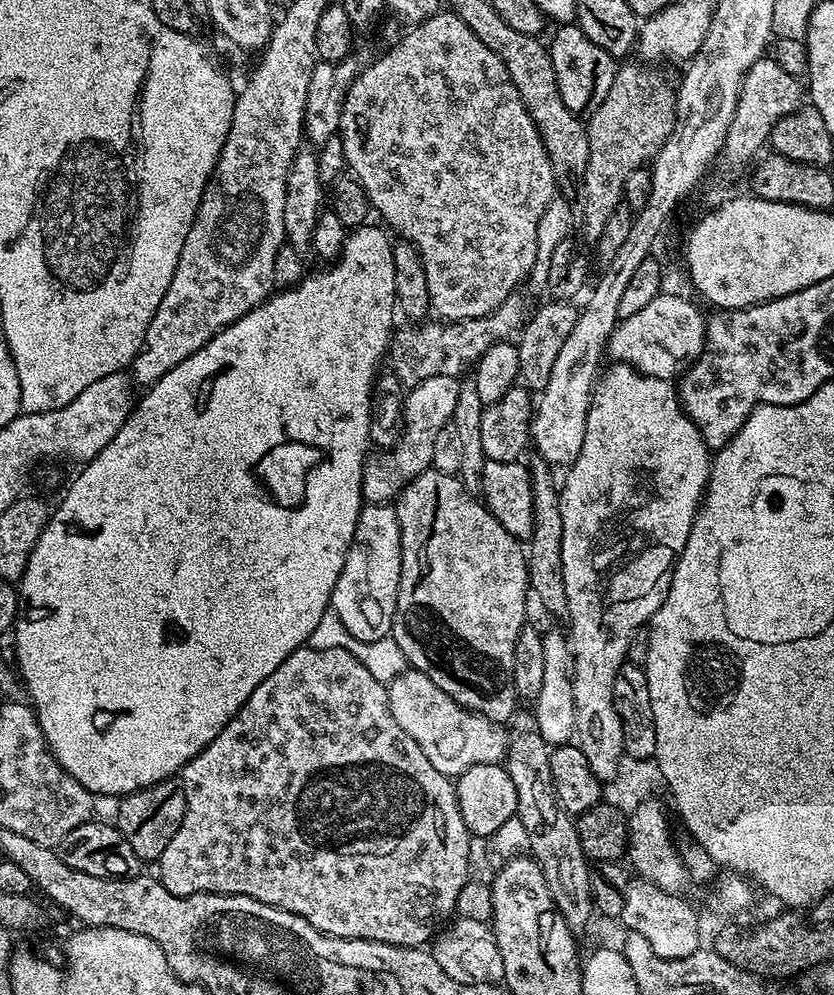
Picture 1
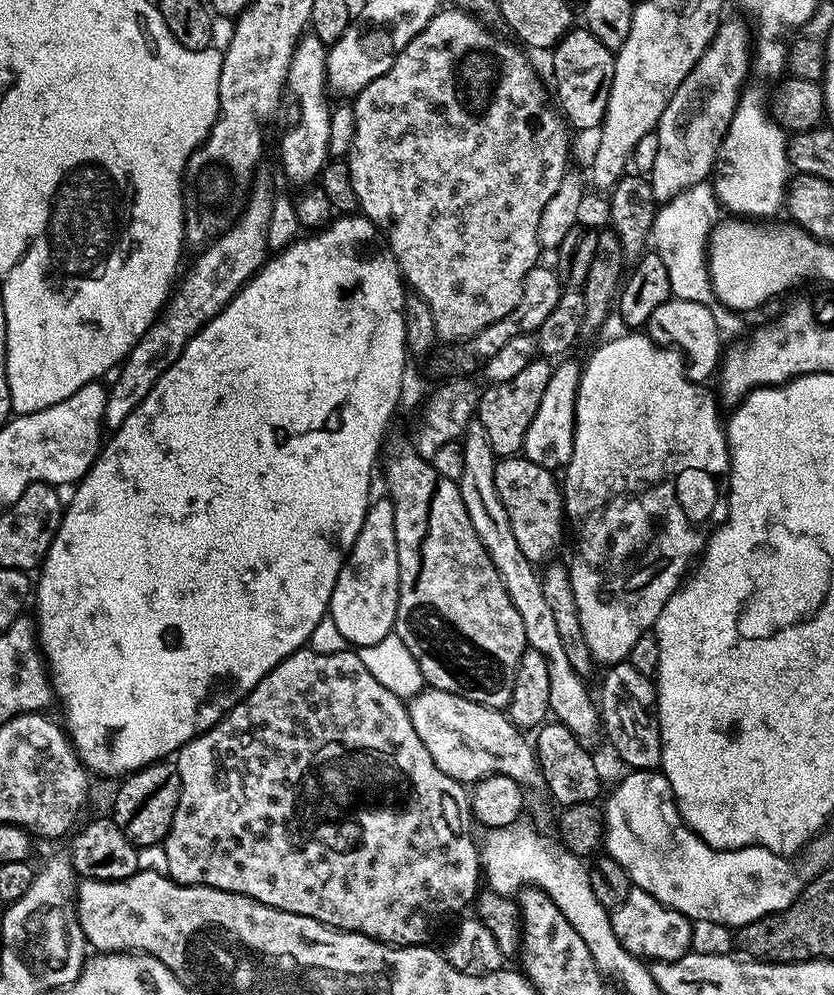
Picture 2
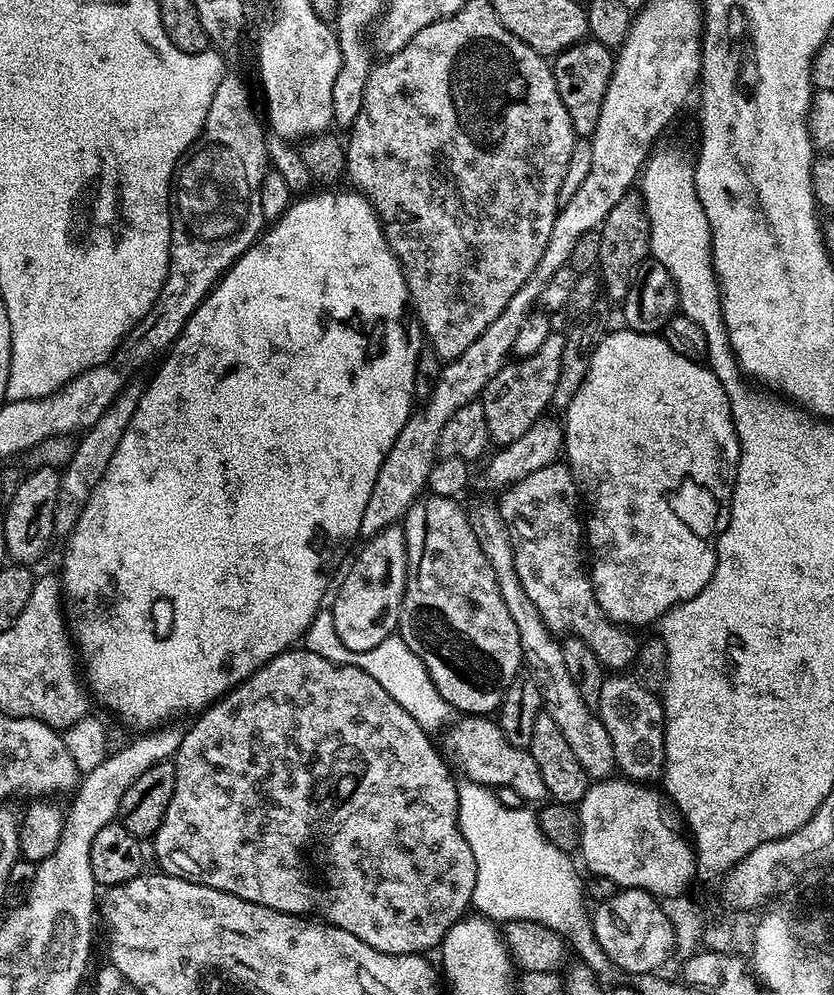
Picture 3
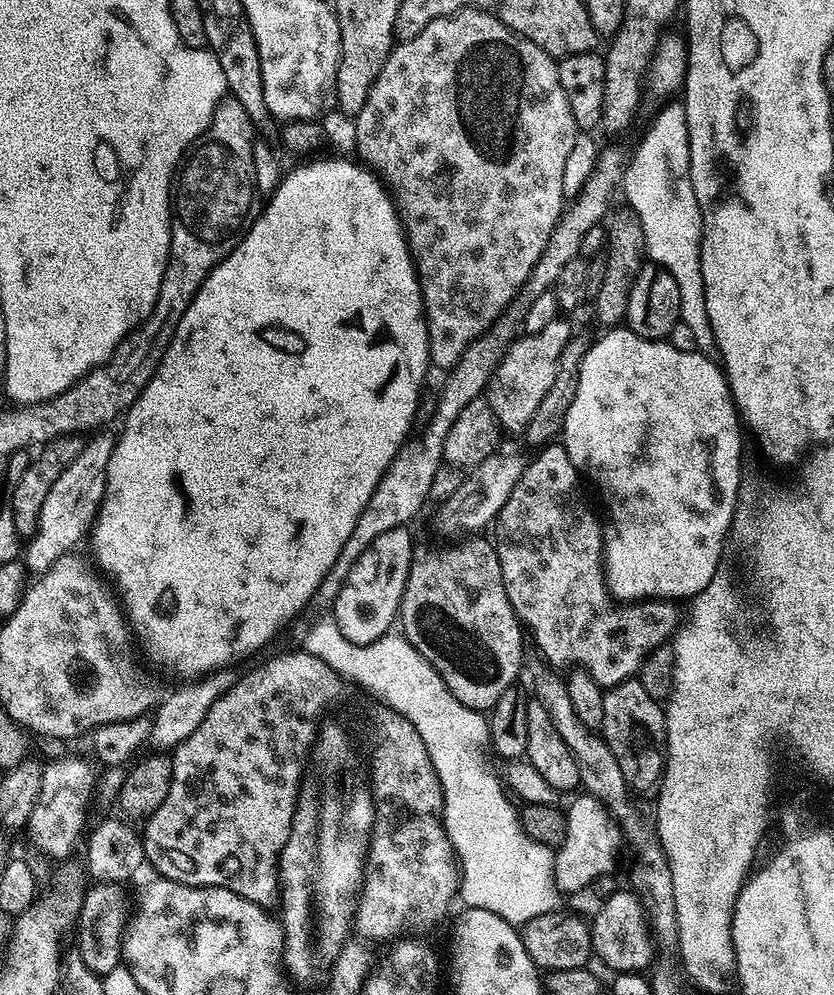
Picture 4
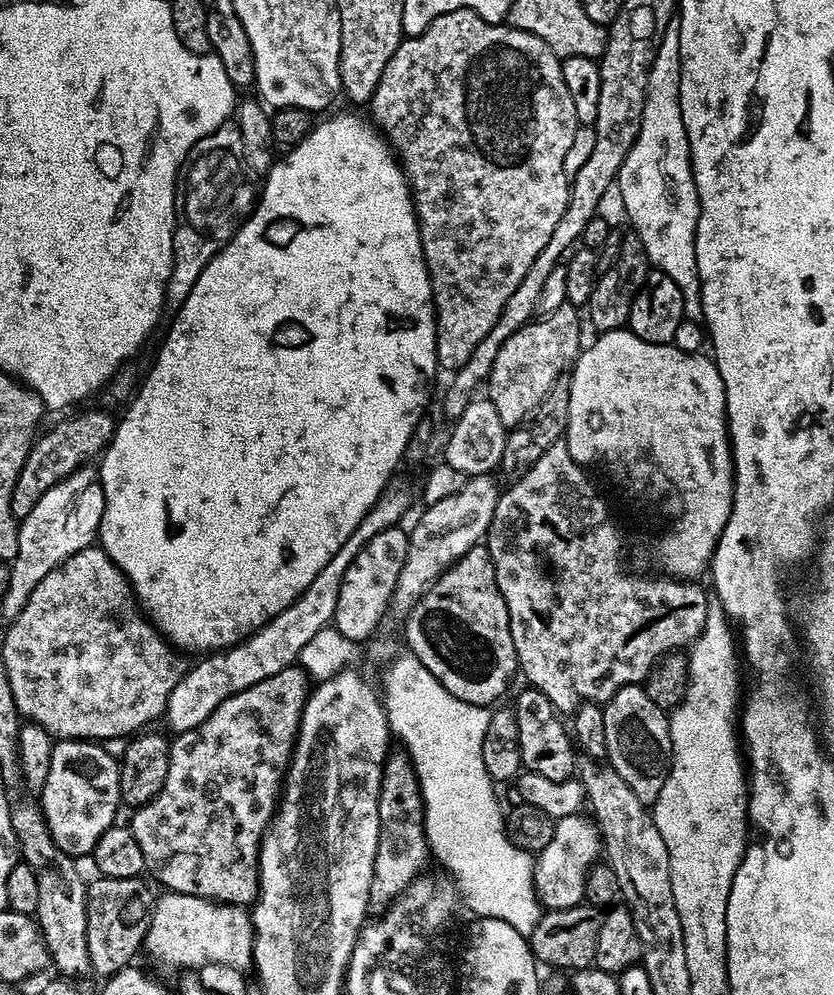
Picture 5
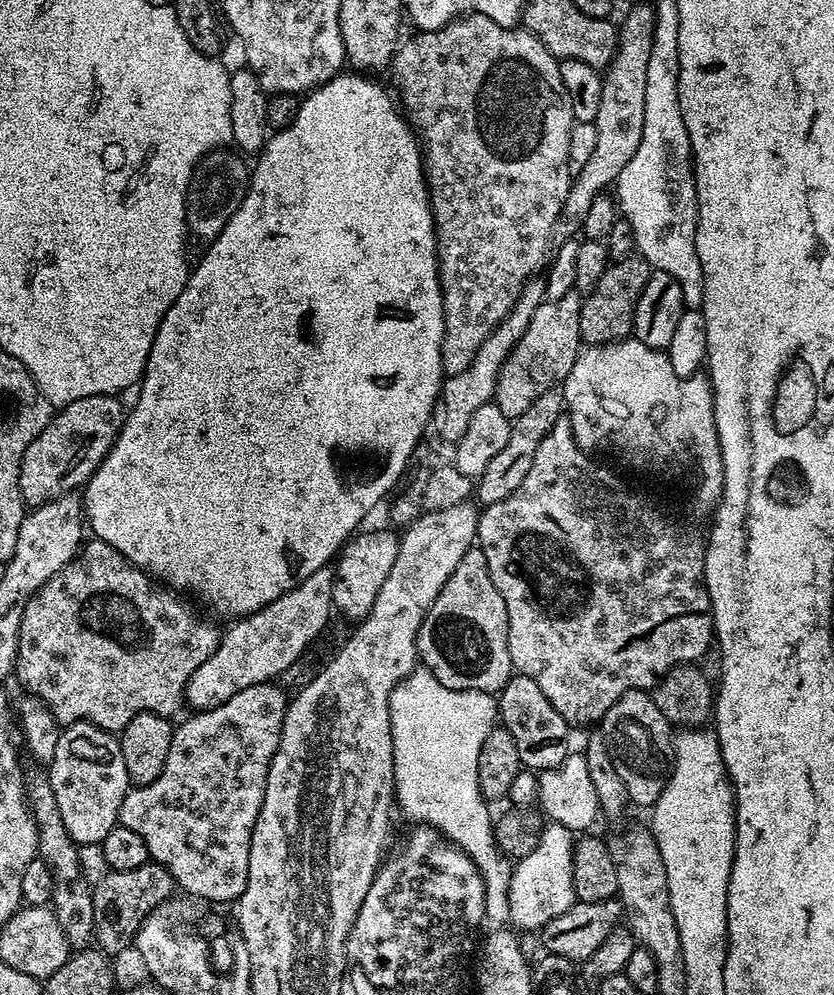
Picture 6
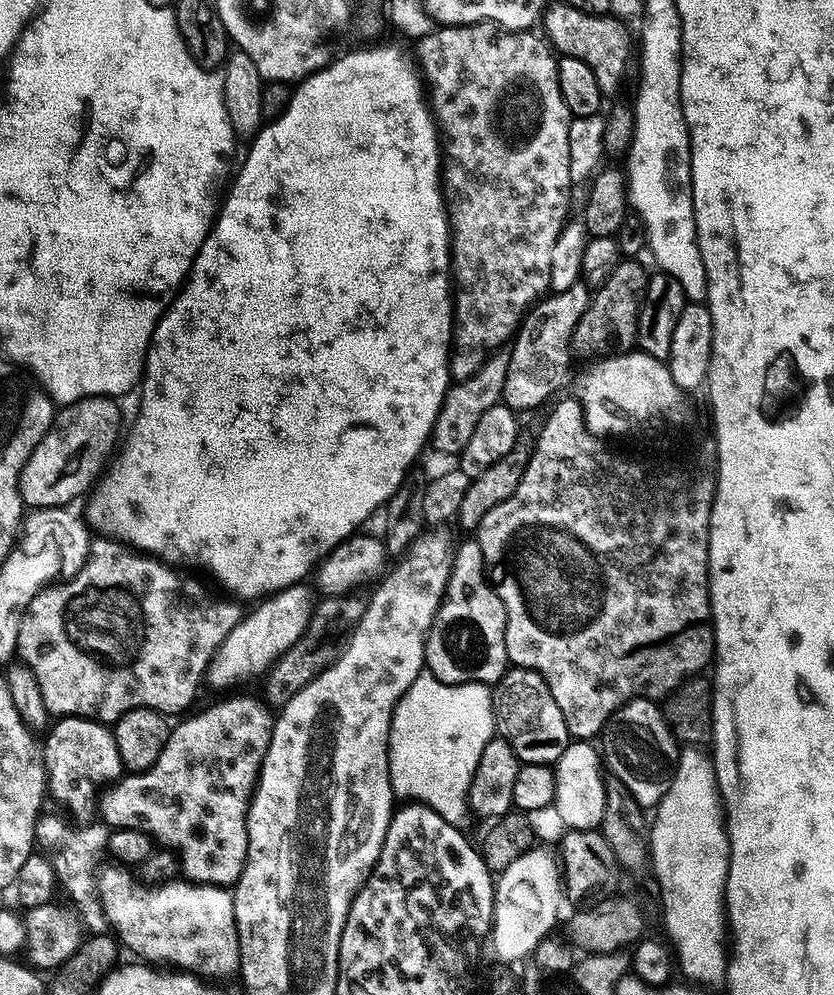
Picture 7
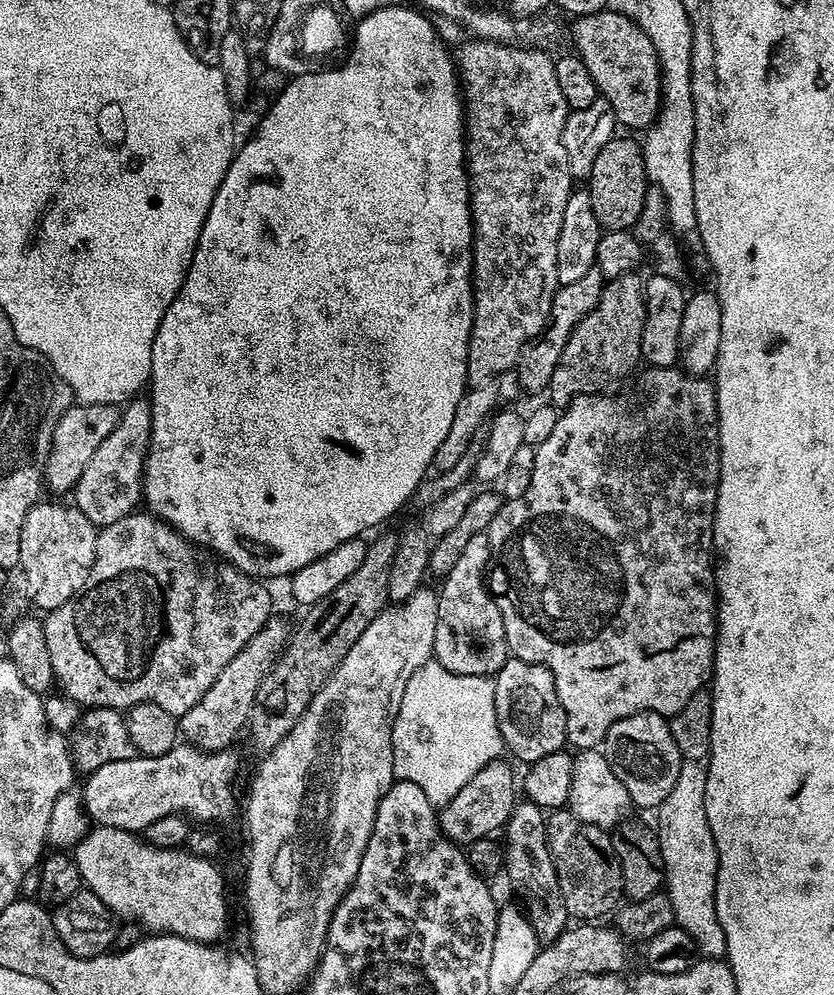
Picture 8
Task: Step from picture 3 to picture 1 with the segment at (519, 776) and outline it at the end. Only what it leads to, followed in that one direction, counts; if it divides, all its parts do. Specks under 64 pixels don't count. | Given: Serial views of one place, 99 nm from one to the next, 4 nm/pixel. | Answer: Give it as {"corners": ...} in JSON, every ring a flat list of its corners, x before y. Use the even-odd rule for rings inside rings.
{"corners":[[409,667,402,674,398,674,394,679,387,681,388,701,390,702,390,714,394,714,394,722,422,746,422,754,430,758,430,766,438,770,443,776,457,778,464,771,479,763,500,764,508,750,508,733,499,724,493,724,485,716,480,716,477,712,472,712,468,708,463,708,446,690,434,686,426,674,422,674,414,667]]}

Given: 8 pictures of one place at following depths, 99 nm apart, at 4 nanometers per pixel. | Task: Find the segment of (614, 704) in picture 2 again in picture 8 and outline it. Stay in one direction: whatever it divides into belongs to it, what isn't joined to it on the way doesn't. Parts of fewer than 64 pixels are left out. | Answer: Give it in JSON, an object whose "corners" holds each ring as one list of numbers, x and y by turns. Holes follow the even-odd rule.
{"corners":[[639,712,614,722,606,730,602,751,606,762,610,762,610,770,614,770,614,778,626,786,628,799,635,807,637,804,640,808,659,809,670,790,674,790,674,782,678,782,682,757,663,716]]}

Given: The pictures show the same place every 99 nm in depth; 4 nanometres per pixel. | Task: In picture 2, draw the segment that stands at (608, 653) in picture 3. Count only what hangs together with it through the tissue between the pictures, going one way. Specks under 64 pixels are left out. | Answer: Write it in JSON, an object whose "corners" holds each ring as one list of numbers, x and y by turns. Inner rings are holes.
{"corners":[[522,454,497,459,494,470,494,486,506,514,510,518,510,530,518,538,522,554,534,566,553,559,552,551,560,544,560,535,566,532,564,497,561,485,554,477,553,469,538,466]]}

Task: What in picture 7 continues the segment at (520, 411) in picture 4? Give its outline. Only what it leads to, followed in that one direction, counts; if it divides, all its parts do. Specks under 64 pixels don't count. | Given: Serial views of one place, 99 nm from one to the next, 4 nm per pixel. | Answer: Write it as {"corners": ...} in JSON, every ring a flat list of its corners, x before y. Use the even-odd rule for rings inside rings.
{"corners":[[581,282,541,299,524,317,515,337,516,352,511,357,506,370,506,382,503,399,509,405,517,406,524,396,537,396,544,400,547,396,555,397,564,379,568,376,568,363,573,363,572,335,574,326,581,320,588,308,591,291,587,283]]}

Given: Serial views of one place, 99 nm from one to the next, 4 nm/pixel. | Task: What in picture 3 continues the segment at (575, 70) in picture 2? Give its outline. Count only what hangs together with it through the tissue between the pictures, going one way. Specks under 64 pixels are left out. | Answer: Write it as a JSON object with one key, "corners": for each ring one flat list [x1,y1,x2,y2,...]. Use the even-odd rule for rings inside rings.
{"corners":[[585,38,579,44,571,44,565,52,555,57,552,73,558,86,558,98,562,98,566,114,570,114,572,129,576,131,577,137,591,138,598,126,598,118,602,114,602,98,606,98,606,90,610,86,613,63,613,49,591,38]]}

